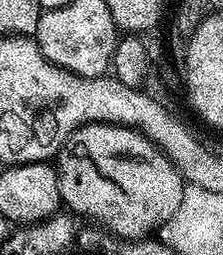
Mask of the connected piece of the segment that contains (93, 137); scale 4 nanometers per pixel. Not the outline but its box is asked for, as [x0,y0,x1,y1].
[57,123,185,239]

